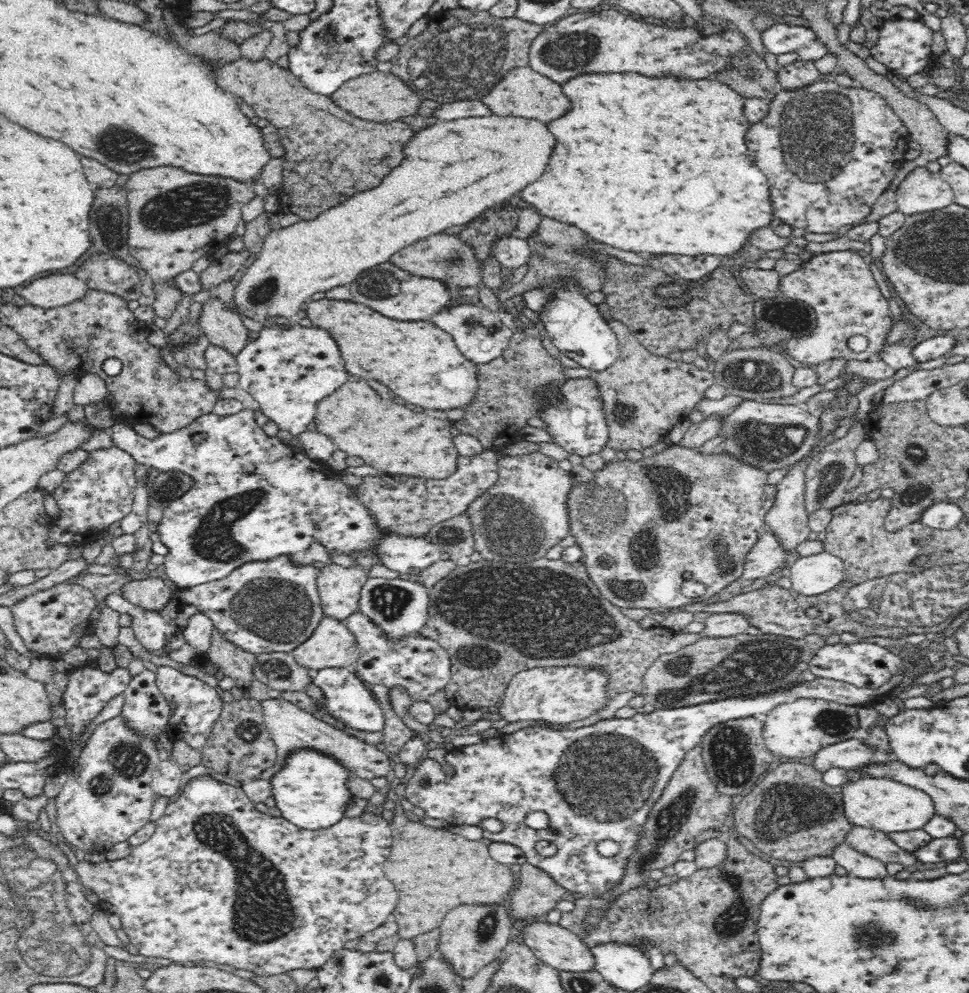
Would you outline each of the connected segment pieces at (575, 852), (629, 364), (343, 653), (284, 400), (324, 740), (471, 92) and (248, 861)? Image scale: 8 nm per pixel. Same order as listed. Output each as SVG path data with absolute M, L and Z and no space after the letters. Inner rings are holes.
M902 673L895 674L887 680L880 688L877 689L863 689L857 687L856 685L851 685L850 683L844 681L832 680L824 677L817 677L814 680L810 681L800 681L799 683L790 685L789 687L784 687L783 689L776 689L775 691L770 691L767 693L760 693L750 696L735 696L730 698L725 698L724 700L715 700L708 701L707 703L688 705L682 708L670 708L670 709L655 709L653 712L648 714L646 713L637 713L632 718L620 719L617 717L612 717L611 719L602 719L597 723L590 726L583 726L581 728L576 729L552 729L549 727L527 727L516 730L511 734L500 734L493 738L485 739L481 743L470 744L467 746L462 746L460 748L453 748L451 751L448 751L446 756L444 757L444 762L448 764L448 766L452 766L452 770L454 770L454 775L452 778L448 778L446 772L442 770L442 766L440 762L436 762L436 760L431 760L427 757L423 759L416 768L408 774L405 778L406 781L406 798L408 801L412 803L414 806L419 806L422 810L425 810L425 817L430 817L432 819L440 819L446 821L447 824L451 825L468 825L468 826L476 826L476 824L480 824L482 820L486 820L486 818L496 818L503 824L503 830L498 833L492 833L489 831L485 831L483 833L484 838L488 838L488 840L494 842L506 842L510 844L514 844L514 846L520 848L525 853L526 862L542 869L545 873L548 873L556 883L564 888L566 891L572 891L572 893L580 893L584 894L585 897L600 897L603 898L606 895L610 894L610 890L614 890L618 884L620 884L620 880L623 879L624 876L624 867L625 864L629 861L629 858L634 855L633 852L636 850L637 840L642 834L642 830L644 830L644 824L646 824L646 820L648 820L648 814L650 814L650 809L652 805L660 799L662 796L662 792L664 788L668 785L670 778L673 776L674 772L678 769L678 766L682 763L684 756L692 750L692 748L696 748L696 745L702 740L702 737L706 734L706 731L709 728L712 728L715 724L719 722L726 722L727 720L736 720L739 718L746 717L763 717L765 714L768 714L772 710L772 708L776 708L778 704L786 704L788 702L788 698L796 698L796 700L800 698L812 698L812 699L822 699L827 700L828 702L837 702L838 704L845 704L846 706L867 706L872 705L874 702L878 702L880 698L886 698L890 693L892 688L896 688L896 686L902 684L902 680L904 680L904 675ZM421 781L426 781L427 784L425 786L421 785ZM536 810L542 810L548 815L550 819L549 828L545 830L532 830L525 824L525 819L528 814L532 812L536 812ZM540 840L546 840L546 842L552 842L552 844L556 844L556 853L553 856L544 857L540 855L534 846L536 846L536 842L540 842ZM602 840L614 840L614 842L618 842L620 844L619 852L612 857L603 857L596 851L596 845L600 844Z
M616 318L608 323L619 341L620 355L614 364L606 370L595 372L594 380L600 391L603 410L609 430L609 445L617 450L639 450L665 440L666 434L682 423L694 411L695 406L704 397L706 392L717 384L715 375L708 369L698 369L694 364L680 360L670 360L667 356L657 356L650 353L636 338L628 325L619 322Z
M325 616L314 632L290 653L300 666L315 672L323 668L352 669L359 657L359 648L344 621Z
M283 324L279 328L264 326L258 338L250 340L242 352L236 356L236 362L239 374L237 386L246 390L258 402L261 413L274 421L280 431L286 430L297 437L308 431L308 425L314 422L317 414L316 404L320 400L330 396L346 382L360 379L348 374L340 347L330 337L330 332L317 326L302 327L299 324L293 327Z
M282 697L270 698L261 702L263 718L265 720L266 732L277 746L277 762L272 769L263 771L257 780L271 781L272 775L282 770L286 756L290 752L298 752L298 749L316 749L327 756L332 756L336 761L342 763L352 774L364 780L371 781L380 776L386 776L392 769L391 758L381 752L376 743L368 744L365 741L349 735L334 726L315 718L312 714L300 709L296 704L286 701Z
M460 6L444 9L438 16L429 18L427 28L420 35L399 46L397 55L390 59L391 74L402 79L420 98L436 100L440 105L460 100L483 100L510 70L528 66L531 42L544 32L545 27L516 17L499 18L488 11L473 11Z
M200 775L198 778L194 778L190 780L186 787L184 788L184 792L180 794L178 800L176 802L172 802L167 806L164 811L164 814L161 816L156 823L156 831L152 834L152 837L147 841L140 845L133 846L131 850L131 854L126 856L125 858L116 859L113 861L103 861L100 863L88 863L87 861L80 861L75 867L69 869L72 872L76 873L76 876L80 883L83 884L83 887L86 889L91 889L98 897L99 907L104 911L109 913L118 914L121 920L121 928L127 934L130 939L131 944L138 948L139 954L142 956L148 956L148 958L168 958L174 963L178 964L211 964L215 966L226 967L229 969L234 966L234 968L240 968L240 970L250 970L250 972L254 972L254 974L260 976L274 976L282 973L289 972L290 970L296 969L317 969L321 967L328 959L329 956L332 956L334 952L340 949L344 949L344 944L346 942L350 942L350 940L356 940L356 938L360 938L363 934L378 928L381 924L384 924L387 920L392 919L392 914L396 905L398 905L398 892L396 892L396 888L394 888L394 884L388 880L388 877L384 874L384 863L388 860L390 856L391 848L392 848L392 832L391 832L391 824L386 822L384 818L377 812L368 812L362 814L362 816L357 818L342 818L340 822L334 824L334 826L321 829L321 830L307 830L296 827L292 823L288 823L288 820L282 818L273 818L270 814L263 814L263 812L258 811L254 808L254 803L252 800L248 798L248 796L244 793L244 790L241 788L235 788L234 786L230 786L230 784L224 784L224 782L218 782L218 780L214 780L209 775Z

